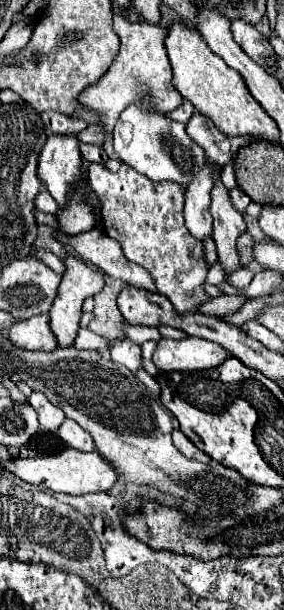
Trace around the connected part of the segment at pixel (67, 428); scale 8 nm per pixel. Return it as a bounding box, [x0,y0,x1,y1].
[59,419,95,451]

